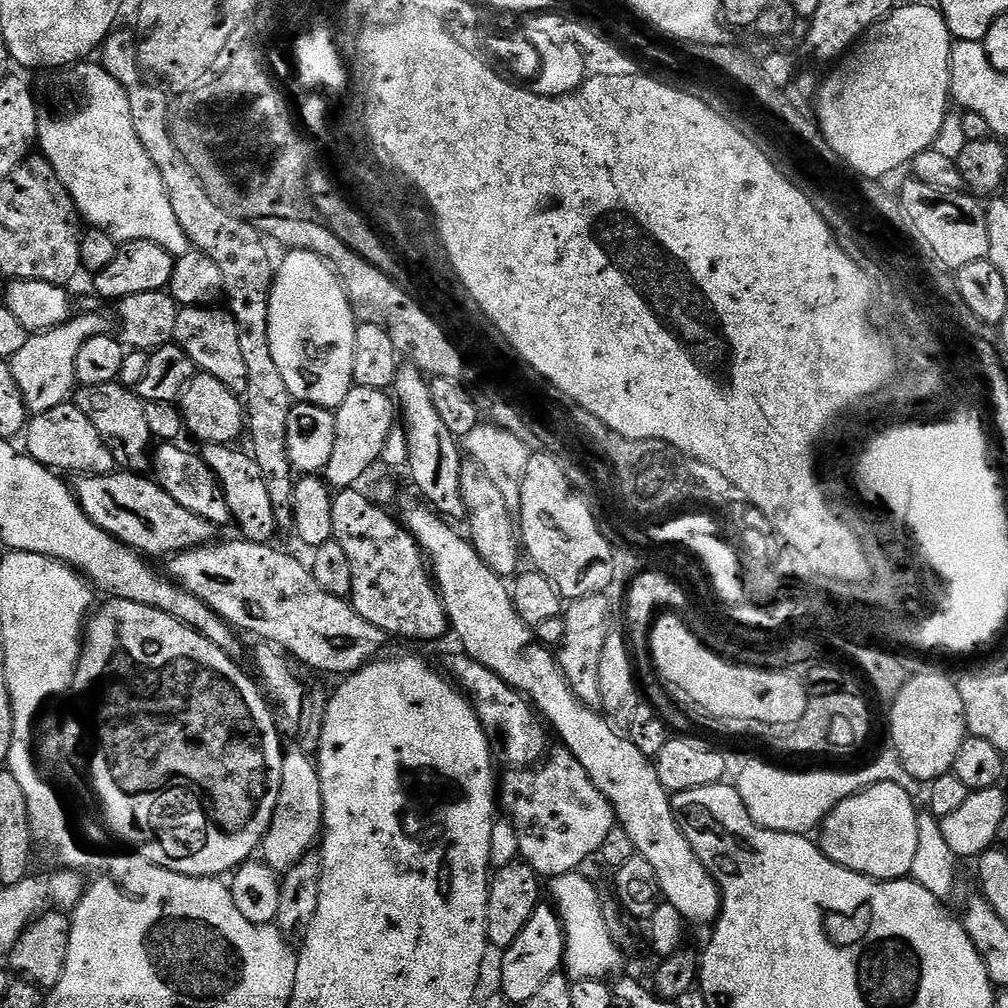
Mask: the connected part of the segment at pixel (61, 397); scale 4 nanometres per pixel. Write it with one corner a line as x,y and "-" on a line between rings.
100,312
73,314
62,326
47,328
44,332
29,335
26,346
10,358
14,382
24,399
29,413
54,410
54,406
65,403
77,387
74,362
78,362
78,350
82,342
90,338
103,336
109,331
108,320

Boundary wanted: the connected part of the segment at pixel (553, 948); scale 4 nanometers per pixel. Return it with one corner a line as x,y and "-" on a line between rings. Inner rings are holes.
541,902
530,922
526,922
522,934
514,938
511,946
503,949
498,988
506,994
506,998
510,998
513,1006
522,1006
534,998
546,978
561,971
564,963
564,937
564,923
560,920
559,911
551,903

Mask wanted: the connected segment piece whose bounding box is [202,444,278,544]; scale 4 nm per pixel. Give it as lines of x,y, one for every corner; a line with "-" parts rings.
205,444
202,455
224,491
235,527
240,527
239,535
255,544
275,541
278,529
274,518
274,502
270,502
270,494
266,491
266,478
262,470
258,470
256,459
247,451
239,452
236,446
227,444

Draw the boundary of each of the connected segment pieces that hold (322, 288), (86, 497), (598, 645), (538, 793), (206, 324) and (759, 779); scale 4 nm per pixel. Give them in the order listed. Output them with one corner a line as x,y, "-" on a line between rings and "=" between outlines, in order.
299,250
287,255
281,264
279,261
272,281
270,350
293,401
335,410
354,387
354,334
358,317
352,311
341,277
323,256
=
117,470
106,474
105,476
86,476
77,479
77,484
74,484
74,491
76,493
76,501
82,506
84,513
90,518
90,522
94,522
102,530
106,530
117,540
122,541
128,548
134,548
137,552
143,554
145,557
153,558
152,556
164,556
163,558
171,558
177,552
188,552
192,548
203,548
205,544
213,543
217,539
216,532
218,532
217,525
212,524
206,518
202,518
198,514
194,514
190,510
186,510
186,506
178,506
178,502
174,502
174,498
170,498
170,494
166,494
166,490
162,490
155,479
149,478
147,475
139,472
125,472
=
607,595
587,596
571,601
563,613
566,634
558,645
558,659
572,689
586,705
596,706
600,702
598,666
602,662
602,646
606,646
608,633
613,631
612,604
=
556,746
545,755
544,759
539,764
530,768
517,768
508,770
508,773
503,773
502,779
498,784
498,804
501,809
506,811
507,819
515,824
516,829
521,834
520,838
520,855
525,864
529,864
535,870
536,875
541,878
551,878
561,876
567,872
574,872
583,869
583,864
587,862
591,856
595,857
600,851
602,842
606,842
606,838
610,834
610,830
614,830
618,826
616,811
612,809
612,803
598,790
598,786
594,786
594,782
590,782
590,778
586,774
586,770
582,770
582,762
578,762
578,758
574,758
574,754
570,754
570,750
563,746
=
220,306
206,308
181,307
174,327
174,342
195,362
200,372
210,374
232,392
242,394
246,390
246,362
238,342
238,326
232,313
=
894,750
887,751
874,764
856,772
788,772
760,760
752,760
741,768
736,787
756,824
775,832
807,835
823,823
834,806
840,805
846,797
856,796
862,789
885,783
906,789
913,787
912,776
902,766
900,756

